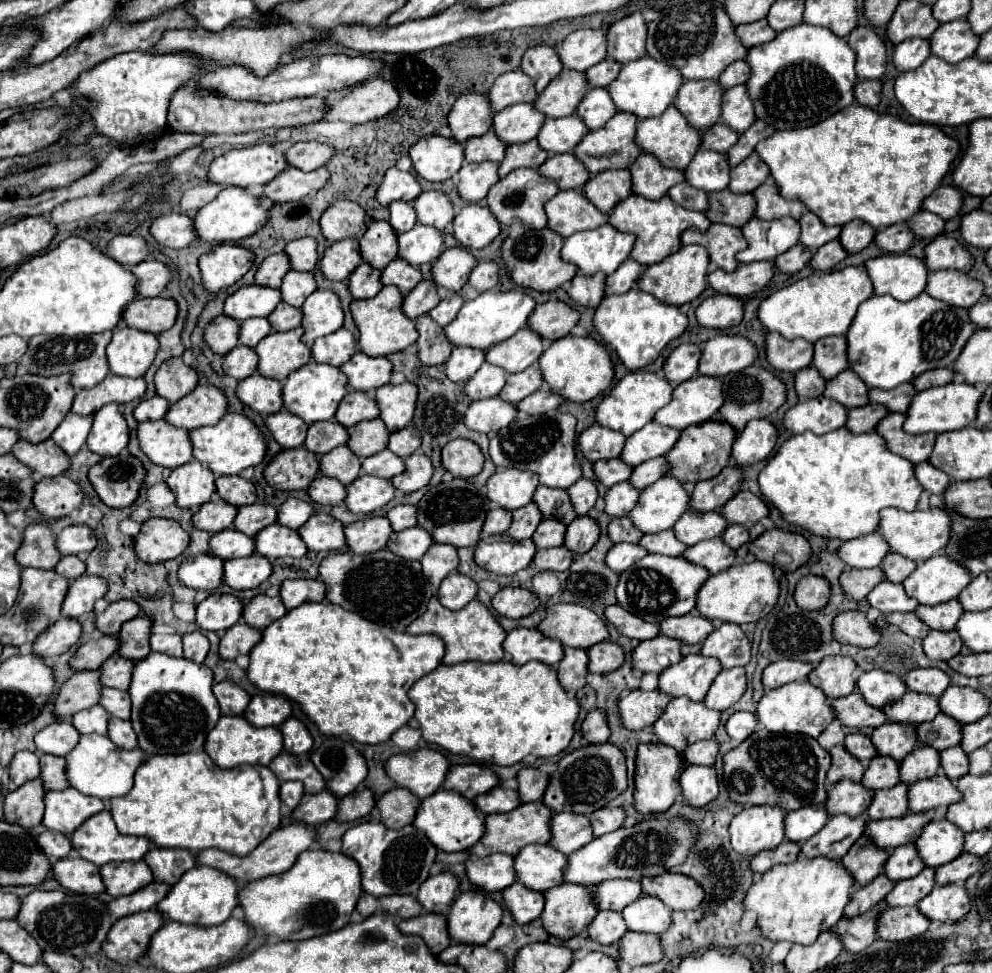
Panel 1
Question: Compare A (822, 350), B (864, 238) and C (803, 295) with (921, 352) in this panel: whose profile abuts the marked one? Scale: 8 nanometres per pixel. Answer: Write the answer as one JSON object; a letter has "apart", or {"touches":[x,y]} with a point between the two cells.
{"A":{"touches":[846,350]},"B":"apart","C":{"touches":[856,312]}}

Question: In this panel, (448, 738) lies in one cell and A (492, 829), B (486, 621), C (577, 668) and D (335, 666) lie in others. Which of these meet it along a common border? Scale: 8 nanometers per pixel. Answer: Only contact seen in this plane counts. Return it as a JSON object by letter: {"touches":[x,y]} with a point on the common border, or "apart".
{"A":"apart","B":{"touches":[473,660]},"C":{"touches":[560,682]},"D":{"touches":[413,684]}}

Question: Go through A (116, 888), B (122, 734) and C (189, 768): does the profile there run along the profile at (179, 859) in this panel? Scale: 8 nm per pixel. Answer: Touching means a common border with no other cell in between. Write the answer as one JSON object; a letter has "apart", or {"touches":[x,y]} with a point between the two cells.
{"A":{"touches":[149,868]},"B":"apart","C":{"touches":[176,847]}}

